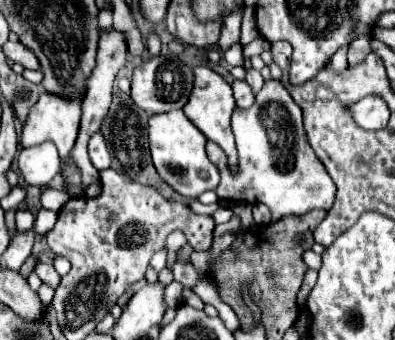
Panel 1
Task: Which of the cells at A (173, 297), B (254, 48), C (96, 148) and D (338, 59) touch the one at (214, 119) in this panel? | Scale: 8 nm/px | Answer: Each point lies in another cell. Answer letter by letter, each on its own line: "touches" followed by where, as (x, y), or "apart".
A: apart
B: apart
C: apart
D: apart

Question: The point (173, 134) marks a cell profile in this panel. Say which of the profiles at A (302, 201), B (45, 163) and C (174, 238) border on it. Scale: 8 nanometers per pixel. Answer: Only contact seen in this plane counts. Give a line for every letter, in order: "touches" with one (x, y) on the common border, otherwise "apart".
A: touches (218, 175)
B: apart
C: apart

